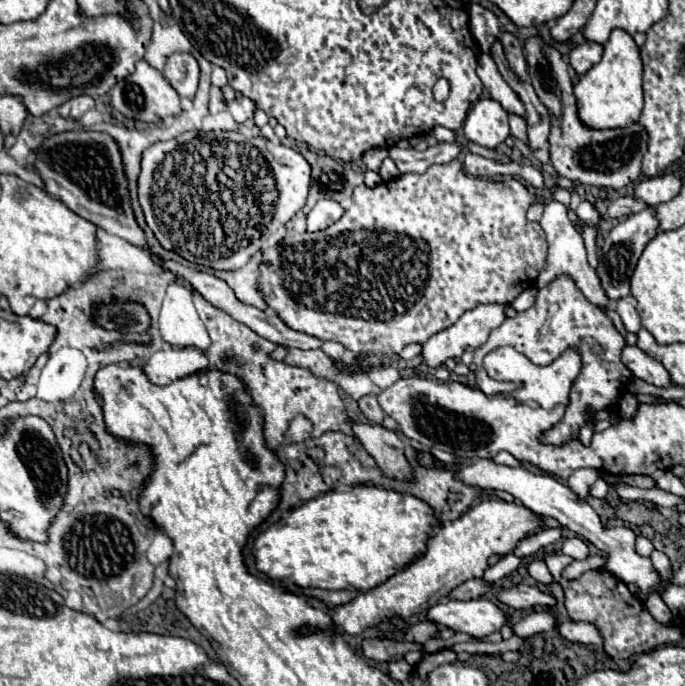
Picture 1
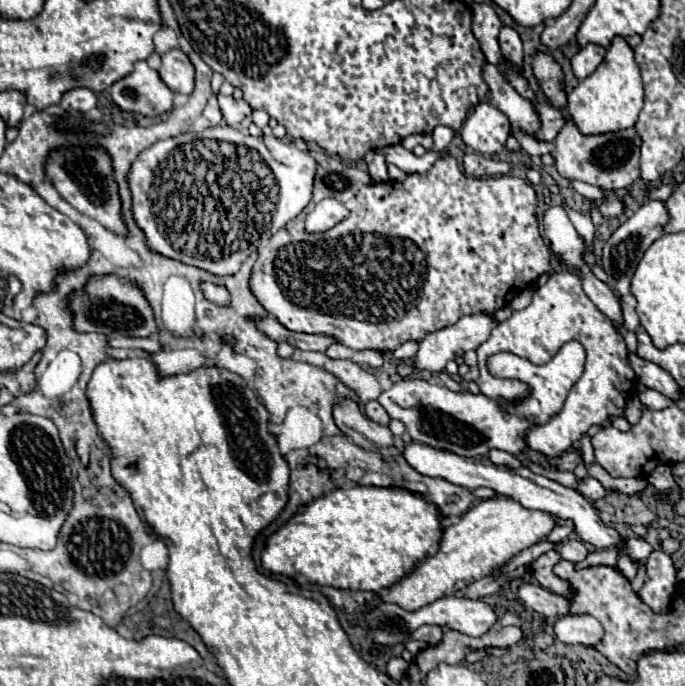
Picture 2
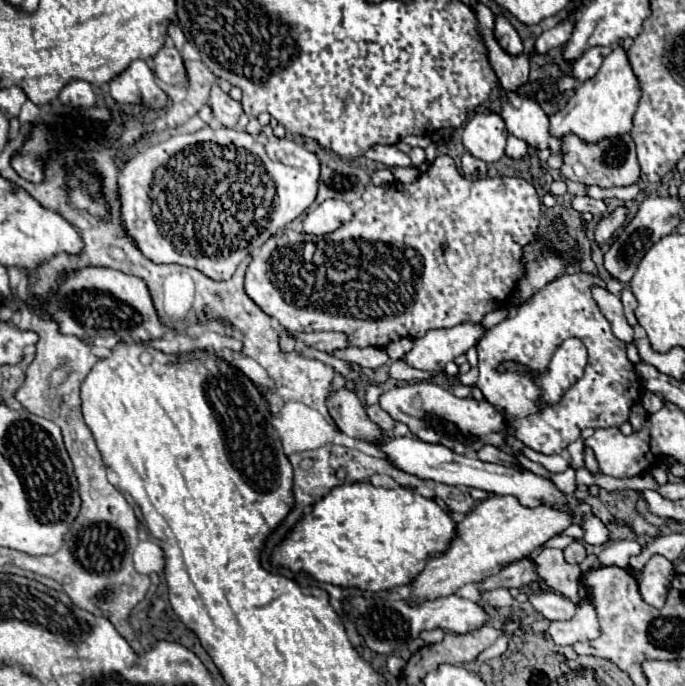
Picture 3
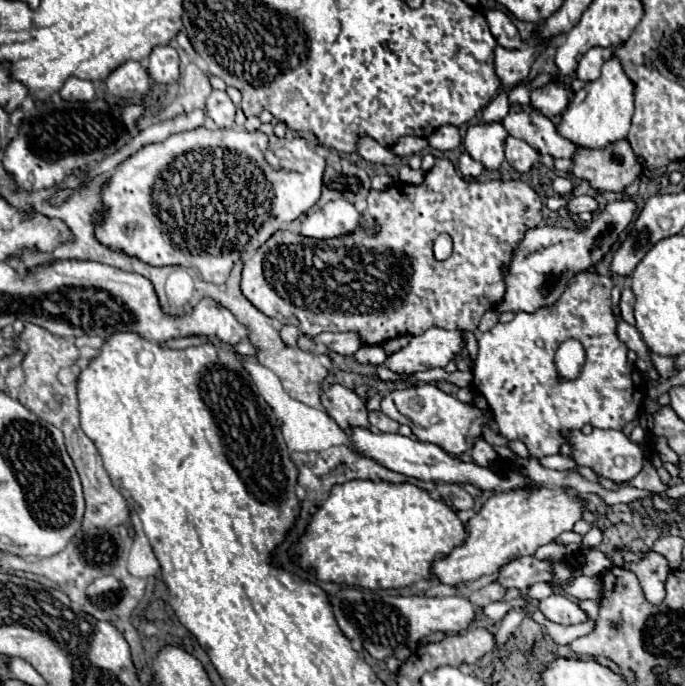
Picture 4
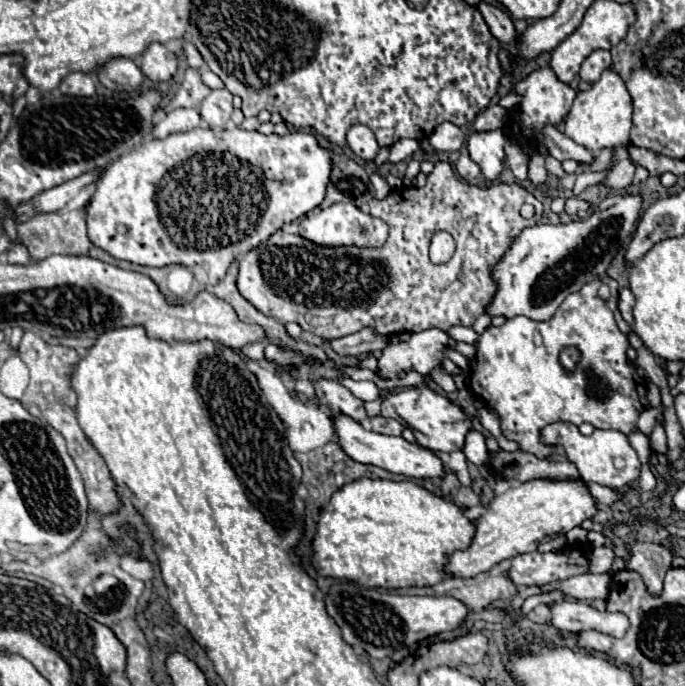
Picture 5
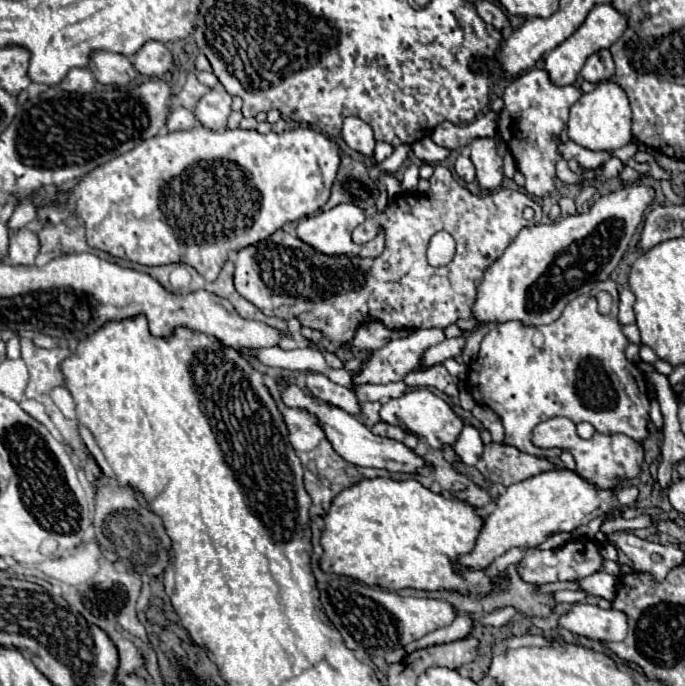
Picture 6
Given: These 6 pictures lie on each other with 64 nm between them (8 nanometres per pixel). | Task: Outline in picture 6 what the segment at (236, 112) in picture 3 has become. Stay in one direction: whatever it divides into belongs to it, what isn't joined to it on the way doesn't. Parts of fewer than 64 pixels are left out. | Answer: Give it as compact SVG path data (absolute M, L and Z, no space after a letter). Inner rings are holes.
M214 88L196 102L194 116L204 128L220 130L226 126L226 120L230 114L230 104L232 104L232 96L226 90Z

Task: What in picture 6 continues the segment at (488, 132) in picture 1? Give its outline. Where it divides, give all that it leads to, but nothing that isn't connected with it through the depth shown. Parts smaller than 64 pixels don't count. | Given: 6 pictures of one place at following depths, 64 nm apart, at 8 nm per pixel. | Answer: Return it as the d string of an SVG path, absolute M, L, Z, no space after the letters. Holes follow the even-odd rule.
M478 138L470 144L470 160L476 168L476 180L482 190L498 190L502 184L502 158L496 154L496 138Z

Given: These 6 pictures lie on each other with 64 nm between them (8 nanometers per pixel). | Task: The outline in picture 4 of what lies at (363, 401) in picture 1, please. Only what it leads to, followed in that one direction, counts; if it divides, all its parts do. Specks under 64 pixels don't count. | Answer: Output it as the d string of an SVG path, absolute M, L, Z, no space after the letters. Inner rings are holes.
M370 412L370 414L368 414L368 420L370 420L372 428L376 428L376 430L380 430L380 432L398 432L398 428L400 428L400 424L398 424L396 420L388 418L388 416L382 414L382 412Z

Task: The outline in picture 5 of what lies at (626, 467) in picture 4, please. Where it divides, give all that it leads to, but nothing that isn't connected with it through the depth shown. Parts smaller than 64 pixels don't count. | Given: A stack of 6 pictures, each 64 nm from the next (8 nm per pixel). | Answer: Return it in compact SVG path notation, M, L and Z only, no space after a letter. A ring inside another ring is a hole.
M554 422L554 424L548 424L542 434L540 434L540 440L544 440L544 444L548 446L564 446L566 454L568 454L568 460L578 468L580 472L580 478L586 480L586 482L596 482L596 484L602 484L602 486L608 486L608 488L622 488L626 484L630 484L632 480L636 480L640 476L640 460L638 460L638 454L636 450L630 446L628 442L628 436L614 430L594 430L592 436L582 436L578 432L578 428L570 422Z

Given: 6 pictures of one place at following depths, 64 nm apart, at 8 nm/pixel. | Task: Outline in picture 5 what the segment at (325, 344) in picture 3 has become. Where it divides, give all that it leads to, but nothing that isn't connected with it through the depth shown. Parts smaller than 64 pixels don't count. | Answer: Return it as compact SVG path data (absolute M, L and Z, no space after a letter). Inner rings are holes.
M362 328L360 332L356 334L350 334L346 338L338 338L338 340L332 340L332 348L336 354L340 356L362 356L362 354L368 354L368 352L378 352L382 348L386 348L390 336L384 336L384 334L378 334L374 328Z

